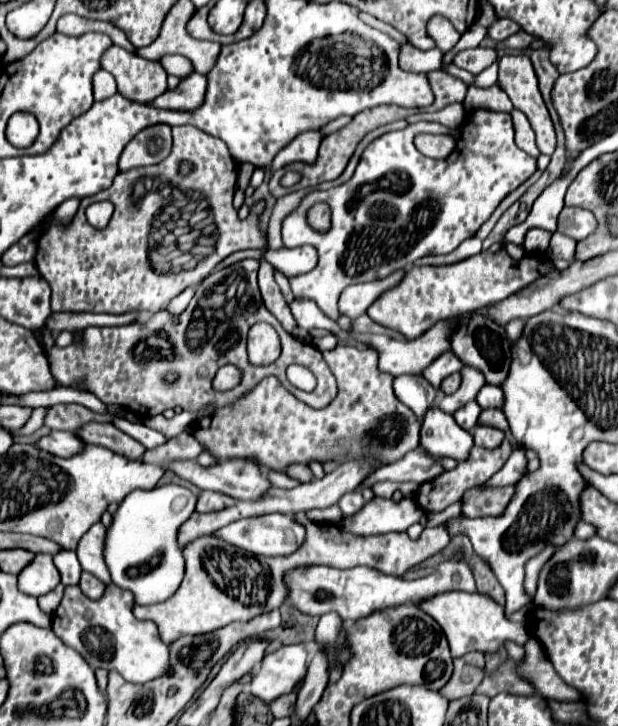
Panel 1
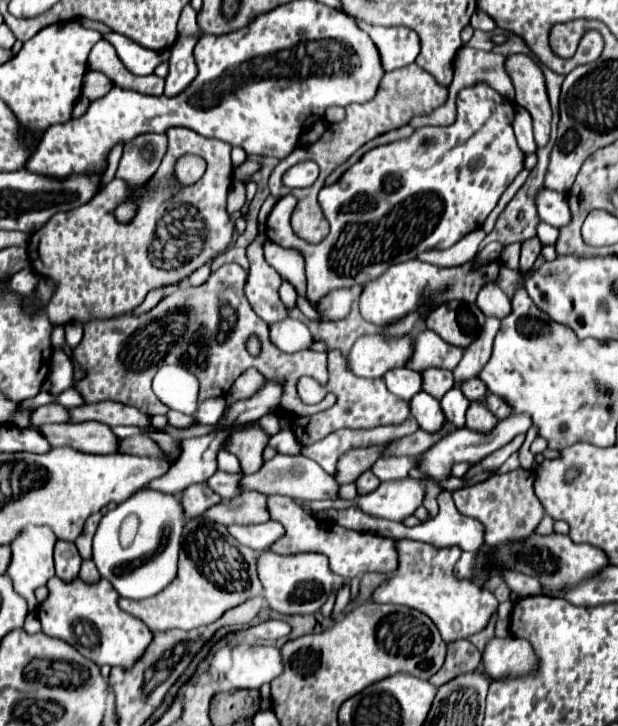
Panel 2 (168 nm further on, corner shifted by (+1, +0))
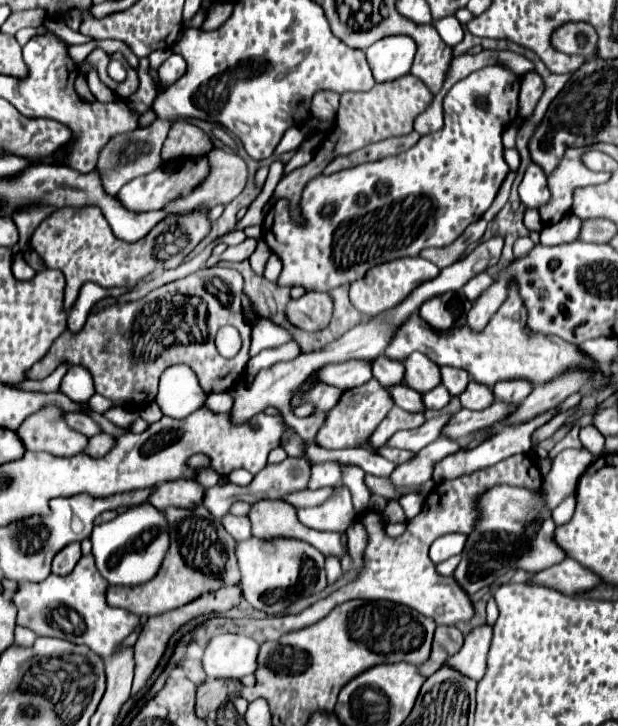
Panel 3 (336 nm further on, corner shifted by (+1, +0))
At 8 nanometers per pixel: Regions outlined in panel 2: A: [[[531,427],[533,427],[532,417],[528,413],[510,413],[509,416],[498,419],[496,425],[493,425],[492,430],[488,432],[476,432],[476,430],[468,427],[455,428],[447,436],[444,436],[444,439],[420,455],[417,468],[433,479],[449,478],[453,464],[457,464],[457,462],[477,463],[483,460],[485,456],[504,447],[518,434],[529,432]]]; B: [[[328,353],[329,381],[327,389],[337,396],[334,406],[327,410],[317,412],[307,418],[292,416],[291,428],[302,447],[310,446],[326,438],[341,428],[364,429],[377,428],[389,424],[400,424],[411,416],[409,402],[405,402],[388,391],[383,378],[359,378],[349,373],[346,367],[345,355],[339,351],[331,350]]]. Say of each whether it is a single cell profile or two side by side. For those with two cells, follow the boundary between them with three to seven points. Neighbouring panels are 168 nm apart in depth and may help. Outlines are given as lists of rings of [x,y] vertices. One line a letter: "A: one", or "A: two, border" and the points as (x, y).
A: one
B: one

